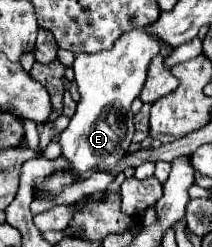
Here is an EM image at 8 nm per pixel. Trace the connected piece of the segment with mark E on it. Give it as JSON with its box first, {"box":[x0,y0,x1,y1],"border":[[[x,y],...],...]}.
{"box":[41,30,163,198],"border":[[[133,30],[129,34],[123,34],[109,50],[101,50],[97,54],[75,54],[73,72],[81,100],[69,126],[59,136],[63,156],[71,160],[71,168],[47,176],[47,180],[43,182],[45,194],[41,198],[55,198],[63,192],[65,186],[71,186],[75,182],[71,170],[87,172],[95,166],[107,170],[127,154],[131,136],[135,132],[131,102],[141,94],[147,78],[147,68],[159,54],[161,44],[163,42],[155,40],[155,36],[143,30]]]}

